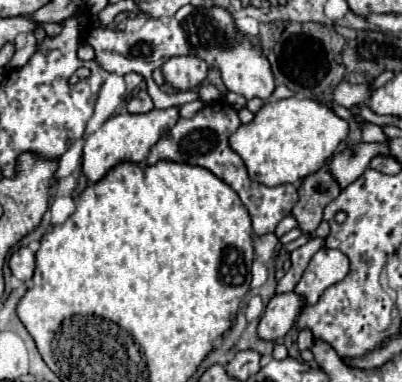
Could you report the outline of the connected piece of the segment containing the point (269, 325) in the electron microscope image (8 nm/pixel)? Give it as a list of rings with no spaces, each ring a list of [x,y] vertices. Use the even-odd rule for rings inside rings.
[[[294,291],[284,295],[274,295],[266,305],[264,315],[260,317],[256,329],[258,337],[264,341],[276,341],[284,337],[294,325],[300,309],[302,309],[302,297],[298,297]]]

